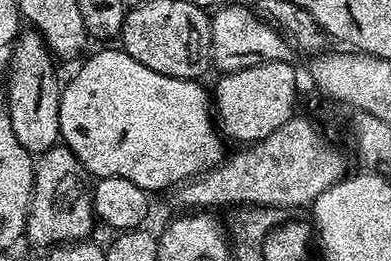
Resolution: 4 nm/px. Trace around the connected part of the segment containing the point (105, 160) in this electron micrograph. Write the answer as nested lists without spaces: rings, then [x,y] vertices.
[[[104,46],[101,47],[104,48],[101,52],[94,53],[73,74],[72,81],[63,85],[60,93],[60,140],[63,147],[70,149],[78,158],[78,162],[84,164],[84,169],[96,178],[101,176],[130,178],[130,182],[134,182],[134,186],[142,186],[145,192],[155,194],[155,192],[162,191],[163,188],[169,187],[168,189],[171,189],[173,186],[181,185],[223,161],[226,156],[226,151],[224,152],[225,141],[214,123],[214,104],[210,99],[209,89],[207,92],[200,80],[183,80],[182,78],[170,78],[166,74],[158,74],[154,70],[142,66],[142,62],[130,58],[128,52],[121,50],[119,47],[116,47],[117,49],[112,47],[116,46]]]

